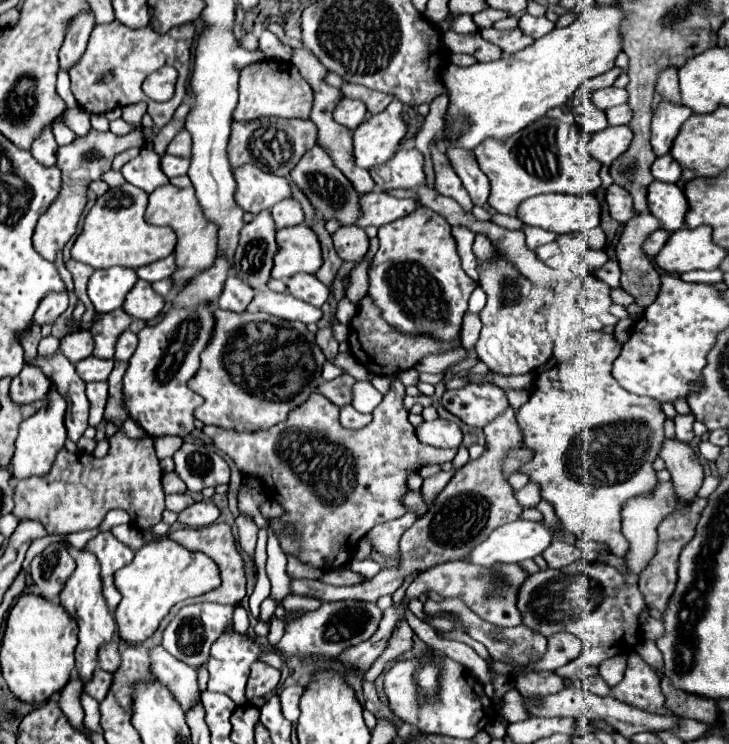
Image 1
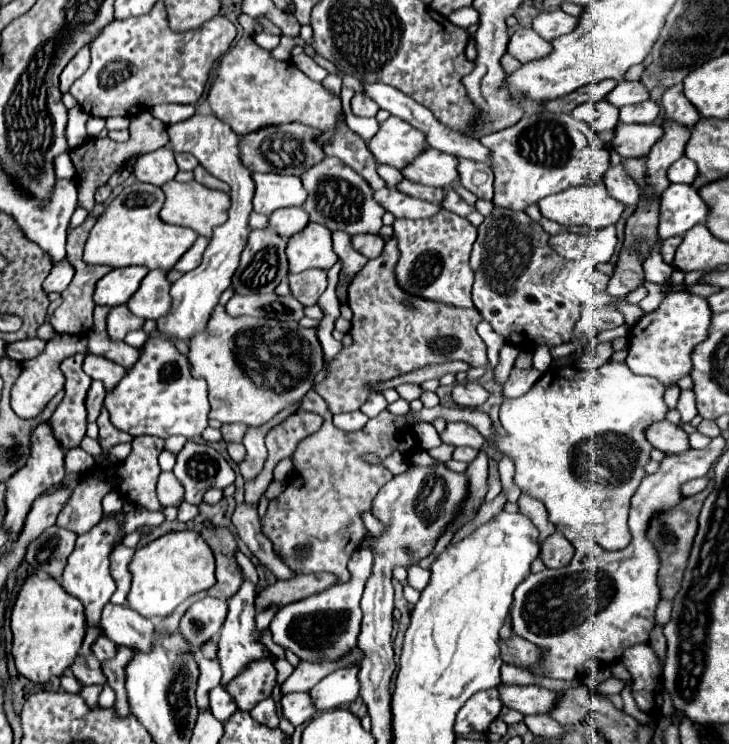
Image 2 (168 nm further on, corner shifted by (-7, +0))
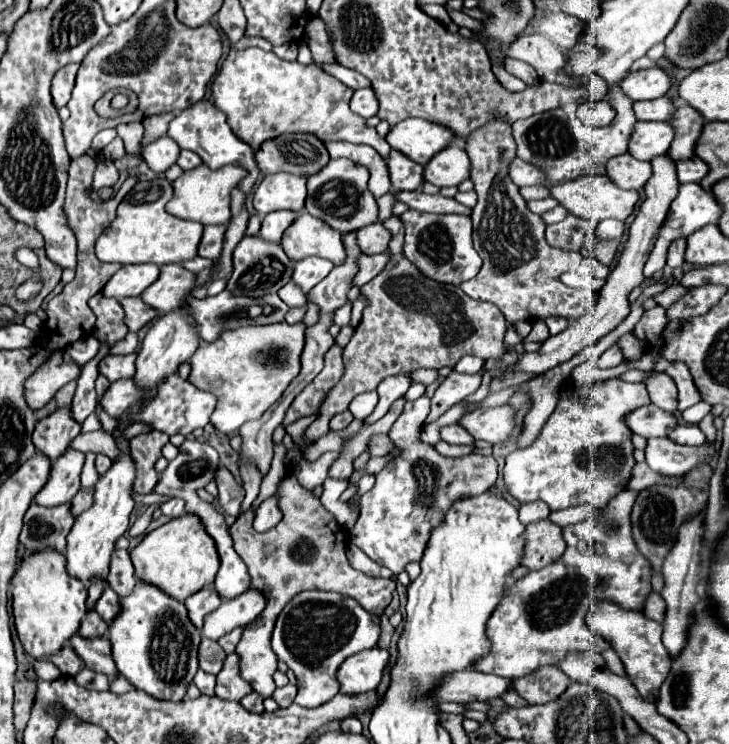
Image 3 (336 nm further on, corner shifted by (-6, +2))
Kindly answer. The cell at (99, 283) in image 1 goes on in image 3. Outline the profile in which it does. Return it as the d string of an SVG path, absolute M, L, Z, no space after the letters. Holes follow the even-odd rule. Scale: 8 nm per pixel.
M126 264L114 278L104 286L102 294L108 298L140 296L148 286L152 286L160 276L160 268L154 264Z

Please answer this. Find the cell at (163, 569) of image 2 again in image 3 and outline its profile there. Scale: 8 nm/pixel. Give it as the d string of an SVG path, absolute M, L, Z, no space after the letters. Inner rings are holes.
M188 512L148 532L144 540L130 552L130 556L138 578L154 582L158 588L166 590L166 594L178 598L180 602L184 602L190 594L198 592L200 588L212 586L220 568L218 550L212 536L206 532L200 518Z

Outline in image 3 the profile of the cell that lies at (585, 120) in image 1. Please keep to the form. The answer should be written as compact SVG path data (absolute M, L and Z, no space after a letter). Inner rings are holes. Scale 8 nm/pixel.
M606 100L584 102L578 106L578 118L588 126L606 126L614 120L614 110Z

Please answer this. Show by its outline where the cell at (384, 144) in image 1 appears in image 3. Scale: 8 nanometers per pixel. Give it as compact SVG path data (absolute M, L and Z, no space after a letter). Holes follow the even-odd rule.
M406 118L406 122L396 124L388 132L386 142L406 154L410 160L426 166L434 154L438 154L452 142L452 138L454 132L446 126L438 126L422 118Z

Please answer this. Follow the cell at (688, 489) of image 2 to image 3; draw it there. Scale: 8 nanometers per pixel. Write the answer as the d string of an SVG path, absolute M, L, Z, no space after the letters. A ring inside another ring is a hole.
M636 462L632 468L630 480L624 484L624 490L642 490L642 488L648 488L654 484L674 486L678 482L680 482L680 478L676 478L676 476L660 476L654 470L650 470L650 466L646 462Z

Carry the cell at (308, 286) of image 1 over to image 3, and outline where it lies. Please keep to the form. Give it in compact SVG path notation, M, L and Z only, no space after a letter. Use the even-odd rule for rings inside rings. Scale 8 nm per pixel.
M318 256L304 258L304 260L296 262L291 280L294 280L304 292L310 292L332 268L334 268L334 264L318 258Z

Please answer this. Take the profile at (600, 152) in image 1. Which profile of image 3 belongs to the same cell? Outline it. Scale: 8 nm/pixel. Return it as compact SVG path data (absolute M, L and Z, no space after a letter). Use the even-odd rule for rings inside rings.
M638 122L630 140L628 152L636 160L650 162L668 152L674 140L674 128L668 122Z

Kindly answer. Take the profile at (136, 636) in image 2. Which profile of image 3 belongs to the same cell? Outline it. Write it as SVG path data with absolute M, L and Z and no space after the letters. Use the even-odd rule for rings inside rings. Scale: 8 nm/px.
M106 586L104 592L102 592L102 596L96 600L94 610L96 610L106 622L110 622L110 618L114 618L114 614L118 612L118 594L116 594L110 586Z

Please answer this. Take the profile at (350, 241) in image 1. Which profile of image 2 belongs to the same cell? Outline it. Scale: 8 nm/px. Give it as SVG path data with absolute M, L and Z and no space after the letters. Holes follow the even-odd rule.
M355 234L351 236L351 244L359 254L367 258L377 258L385 246L383 238L377 234Z

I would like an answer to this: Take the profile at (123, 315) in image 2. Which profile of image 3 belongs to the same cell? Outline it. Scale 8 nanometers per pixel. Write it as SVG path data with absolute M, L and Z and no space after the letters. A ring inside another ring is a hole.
M122 298L122 308L126 312L126 326L132 332L138 332L146 322L158 318L162 312L150 308L142 302L142 298Z

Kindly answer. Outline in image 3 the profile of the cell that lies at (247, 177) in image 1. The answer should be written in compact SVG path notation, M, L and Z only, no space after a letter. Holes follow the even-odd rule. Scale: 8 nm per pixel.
M268 174L254 190L254 208L266 216L274 210L300 212L306 200L306 178L294 174Z

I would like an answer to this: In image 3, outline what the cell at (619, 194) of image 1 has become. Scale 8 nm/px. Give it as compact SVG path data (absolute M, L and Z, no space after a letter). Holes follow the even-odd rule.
M628 152L614 156L608 160L608 178L618 182L624 190L642 190L648 178L652 176L650 162L642 162L632 158Z

